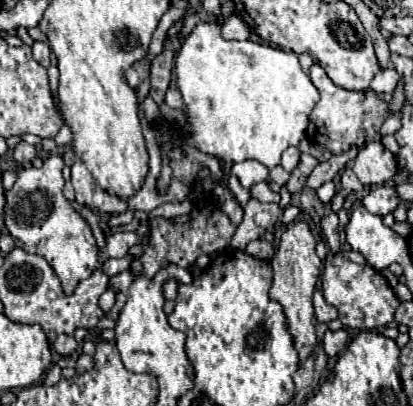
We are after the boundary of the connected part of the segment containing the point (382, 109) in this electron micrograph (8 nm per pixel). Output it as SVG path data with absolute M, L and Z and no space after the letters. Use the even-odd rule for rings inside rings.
M314 63L310 67L310 79L316 85L316 89L320 91L320 101L316 103L316 107L310 115L310 133L308 133L308 137L314 143L324 145L332 155L344 153L354 145L362 147L364 143L372 141L378 135L380 125L390 117L388 103L382 101L376 91L372 91L372 89L348 91L348 89L336 87L318 63Z

